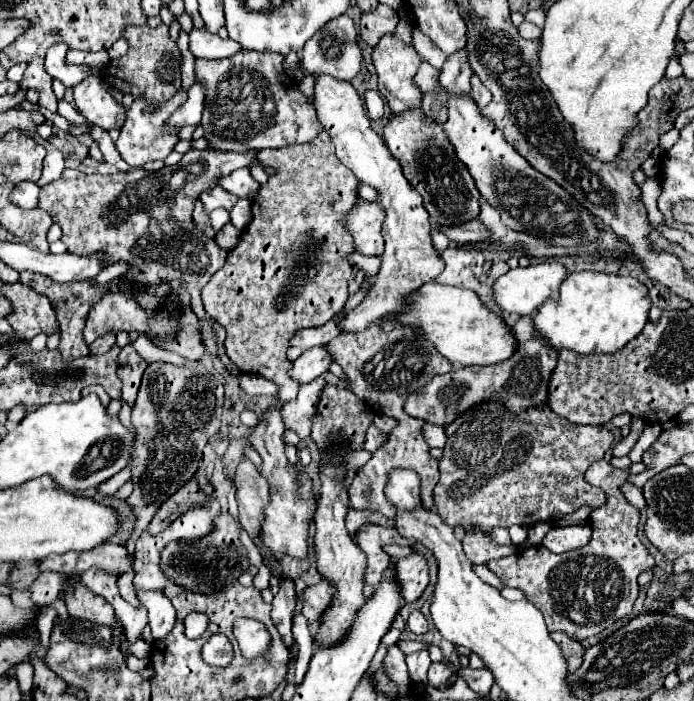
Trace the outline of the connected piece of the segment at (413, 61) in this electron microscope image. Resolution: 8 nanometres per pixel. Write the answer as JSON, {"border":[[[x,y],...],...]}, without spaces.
{"border":[[[383,34],[379,44],[373,48],[373,66],[379,74],[379,92],[381,96],[387,100],[389,108],[393,114],[397,112],[405,112],[411,106],[421,104],[421,90],[415,86],[415,74],[419,70],[421,64],[421,56],[417,54],[417,50],[413,48],[413,44],[405,44],[403,40],[395,38],[393,34]]]}

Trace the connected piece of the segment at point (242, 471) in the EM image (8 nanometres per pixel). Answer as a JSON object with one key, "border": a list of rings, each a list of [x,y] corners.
{"border":[[[243,458],[233,474],[233,482],[237,488],[237,504],[239,504],[239,520],[241,526],[249,532],[249,536],[257,536],[257,524],[261,524],[261,516],[265,504],[269,500],[269,484],[261,480],[261,474],[253,466],[251,460]]]}

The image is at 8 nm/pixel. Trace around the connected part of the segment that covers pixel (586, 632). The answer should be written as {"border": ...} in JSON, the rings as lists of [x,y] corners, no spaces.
{"border":[[[599,460],[587,468],[585,482],[603,488],[609,496],[605,508],[591,512],[593,536],[587,546],[563,554],[553,554],[545,546],[531,546],[487,562],[487,568],[501,576],[505,586],[521,588],[527,594],[527,600],[545,616],[549,632],[563,632],[573,640],[585,640],[631,612],[639,592],[637,578],[647,568],[653,568],[653,558],[637,538],[639,510],[619,490],[627,476],[627,470],[617,470],[607,460]]]}

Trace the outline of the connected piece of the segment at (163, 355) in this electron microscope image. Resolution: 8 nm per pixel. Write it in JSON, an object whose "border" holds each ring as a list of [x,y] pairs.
{"border":[[[140,335],[133,343],[133,347],[138,354],[145,359],[148,364],[154,362],[165,362],[176,366],[186,366],[187,359],[174,353],[162,350],[154,346],[145,336]]]}

